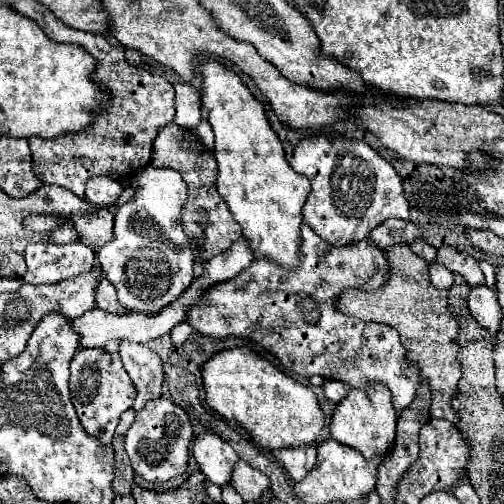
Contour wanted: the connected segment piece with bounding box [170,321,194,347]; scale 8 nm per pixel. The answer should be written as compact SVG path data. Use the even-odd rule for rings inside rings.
M182 321L182 323L178 323L174 329L172 329L172 337L176 337L176 347L184 347L186 343L188 343L188 339L190 339L190 335L194 333L194 329L192 327L188 327L188 323L186 321Z

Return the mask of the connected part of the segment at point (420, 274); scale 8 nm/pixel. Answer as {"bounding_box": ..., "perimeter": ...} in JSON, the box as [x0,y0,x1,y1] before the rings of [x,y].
{"bounding_box":[336,243,462,423],"perimeter":[[[396,243],[388,247],[384,251],[384,257],[388,259],[390,267],[384,285],[376,291],[360,291],[360,289],[342,291],[342,295],[338,295],[336,299],[336,307],[348,317],[356,317],[362,321],[376,321],[394,327],[400,333],[404,349],[408,351],[408,361],[416,363],[420,369],[420,377],[428,381],[428,387],[432,391],[430,415],[458,423],[458,415],[450,407],[450,397],[452,391],[456,391],[462,373],[460,361],[456,359],[460,351],[456,347],[458,323],[448,311],[448,291],[438,291],[432,287],[428,263],[424,263],[424,259],[420,259],[420,255],[416,255],[406,243]]]}

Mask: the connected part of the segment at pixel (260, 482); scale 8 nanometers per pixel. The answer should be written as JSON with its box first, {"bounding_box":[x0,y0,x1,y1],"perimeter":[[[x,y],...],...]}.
{"bounding_box":[232,461,270,501],"perimeter":[[[238,461],[232,473],[232,485],[242,495],[244,501],[262,501],[262,495],[270,487],[270,481],[248,463]]]}

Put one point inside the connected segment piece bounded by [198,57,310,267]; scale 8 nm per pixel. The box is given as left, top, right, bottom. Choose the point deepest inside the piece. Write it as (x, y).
(266, 195)

